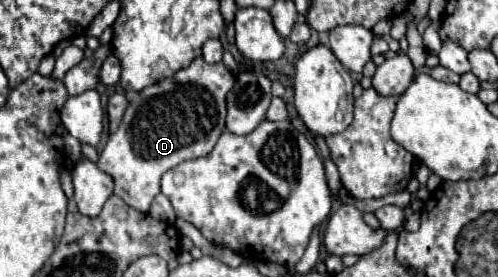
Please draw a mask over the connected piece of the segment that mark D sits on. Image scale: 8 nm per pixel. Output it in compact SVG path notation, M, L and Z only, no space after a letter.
M198 57L190 63L190 67L180 69L174 77L162 79L162 81L142 89L140 93L136 93L124 113L124 119L122 119L124 127L120 123L118 131L110 135L110 139L96 163L102 171L106 171L114 179L114 195L124 199L136 211L146 213L150 209L152 199L160 193L160 177L168 169L180 165L182 161L204 157L214 149L218 137L226 129L226 123L224 123L226 93L232 87L234 87L234 75L224 67L224 63L208 65L202 57Z

